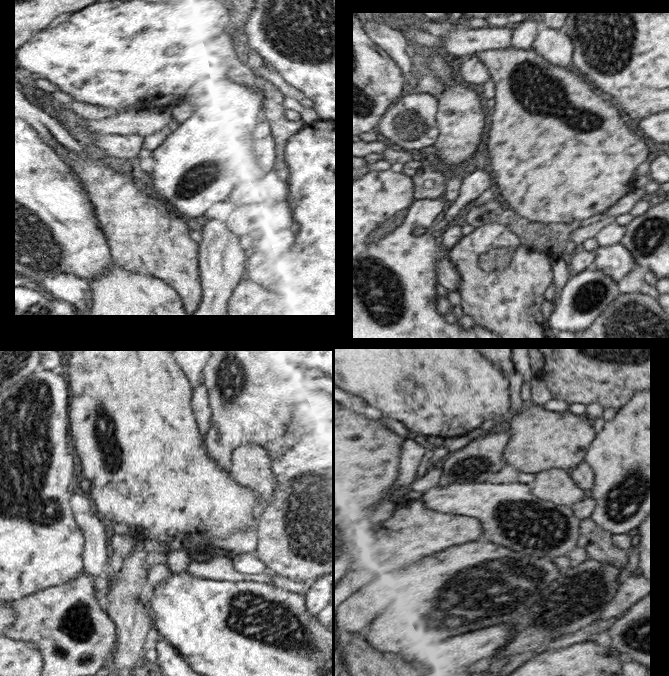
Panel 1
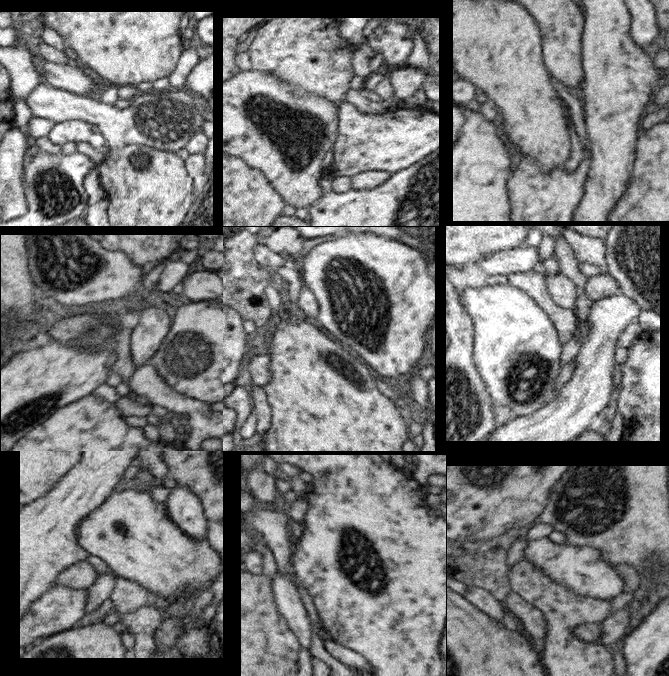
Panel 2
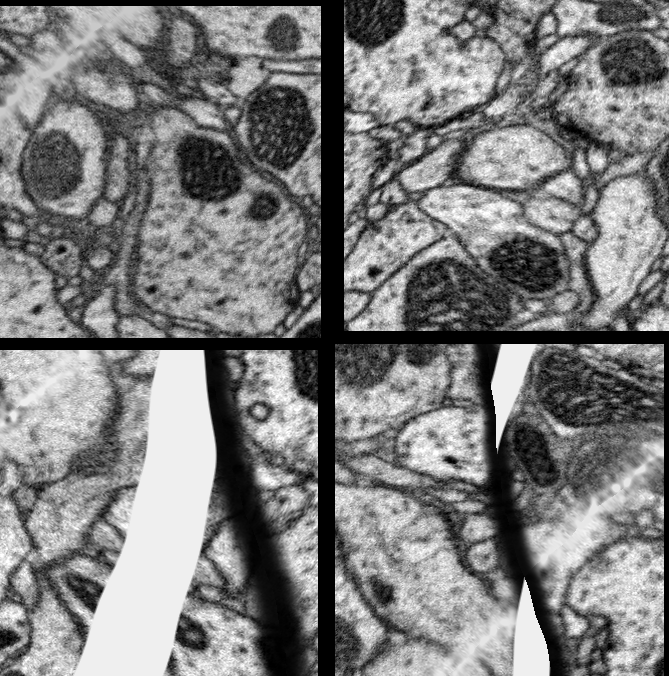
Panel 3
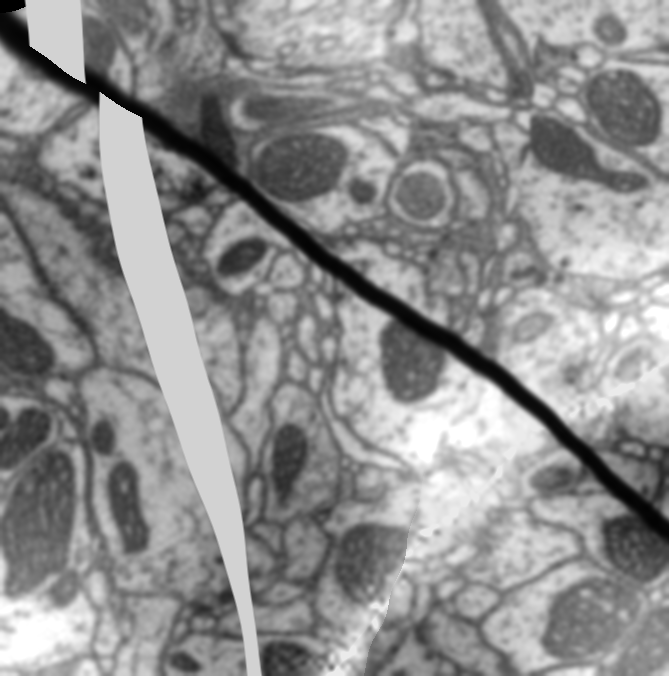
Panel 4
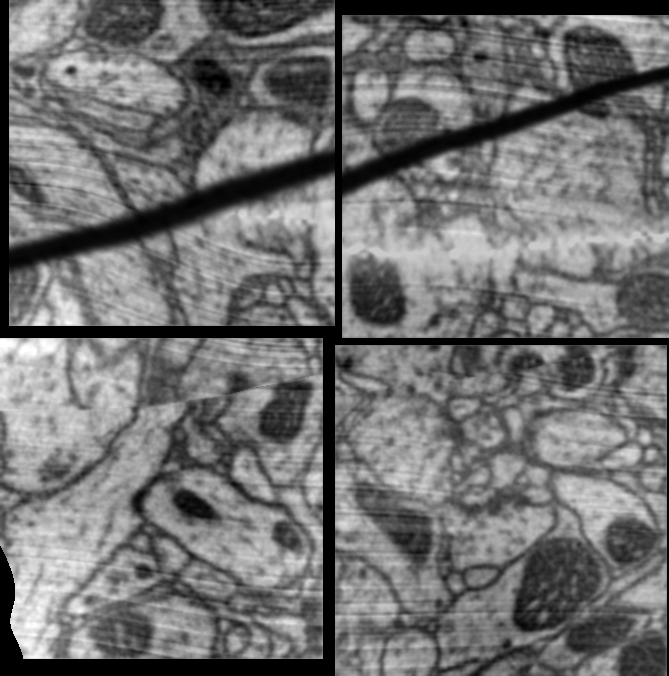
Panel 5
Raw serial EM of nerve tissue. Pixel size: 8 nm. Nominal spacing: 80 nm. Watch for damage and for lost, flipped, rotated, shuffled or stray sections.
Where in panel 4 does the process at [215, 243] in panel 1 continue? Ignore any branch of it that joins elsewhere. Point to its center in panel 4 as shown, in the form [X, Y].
[265, 356]

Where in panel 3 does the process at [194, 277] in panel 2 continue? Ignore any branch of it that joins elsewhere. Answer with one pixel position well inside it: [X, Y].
[115, 93]

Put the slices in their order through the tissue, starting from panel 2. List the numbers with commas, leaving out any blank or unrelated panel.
2, 5, 3, 4, 1

